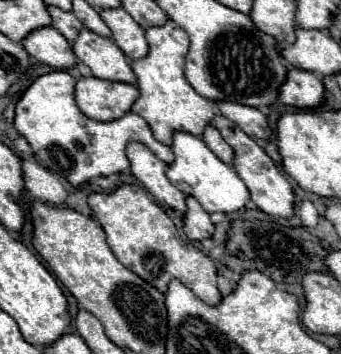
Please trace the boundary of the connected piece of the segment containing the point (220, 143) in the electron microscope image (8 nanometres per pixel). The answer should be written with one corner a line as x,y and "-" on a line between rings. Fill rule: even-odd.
208,126
204,130
204,136
202,140
206,142
206,146
226,164
232,164
232,158
234,158
234,150
224,142
224,138
220,136
220,132
214,128
214,126

